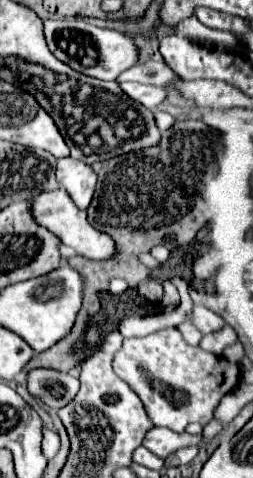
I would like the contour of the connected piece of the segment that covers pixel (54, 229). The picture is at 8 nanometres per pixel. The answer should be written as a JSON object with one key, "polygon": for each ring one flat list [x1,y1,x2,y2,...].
{"polygon":[[56,189,56,191,48,191,48,193,40,193,36,197,30,197,30,213,40,227,46,227,50,233,54,233,58,237,62,258,82,255,88,259,106,259,106,257,114,255,112,237,96,231,86,221,86,211,78,209,64,189]]}

